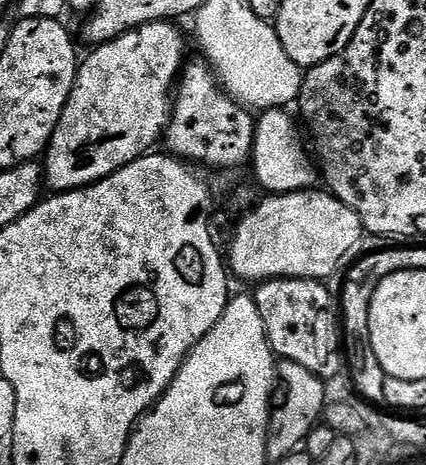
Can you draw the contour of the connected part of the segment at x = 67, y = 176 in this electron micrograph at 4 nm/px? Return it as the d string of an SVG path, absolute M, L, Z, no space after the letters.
M172 22L148 23L142 27L136 27L133 31L121 35L118 39L112 39L110 43L103 43L92 48L93 51L89 56L84 56L83 62L80 64L77 80L73 86L73 92L69 98L69 104L63 109L63 113L59 117L59 125L55 129L55 133L51 137L49 146L43 156L43 166L45 168L45 182L52 188L54 192L74 191L80 187L89 187L92 183L97 183L101 179L114 175L120 167L131 165L135 160L141 158L142 155L148 155L154 150L153 147L157 142L162 142L163 136L166 134L167 128L173 118L173 105L175 102L175 87L173 91L173 82L178 82L179 76L183 71L185 59L185 39L181 36L180 26L174 25Z

